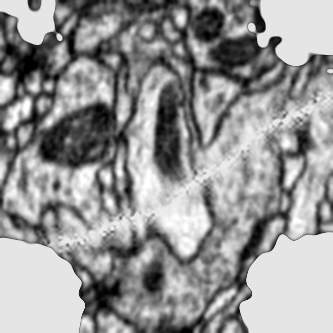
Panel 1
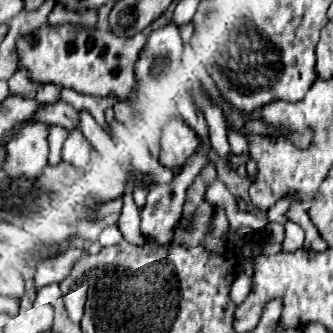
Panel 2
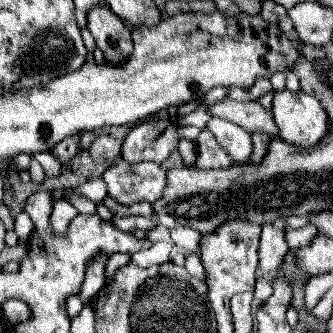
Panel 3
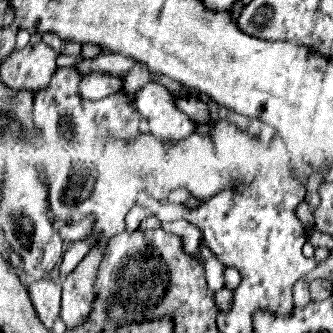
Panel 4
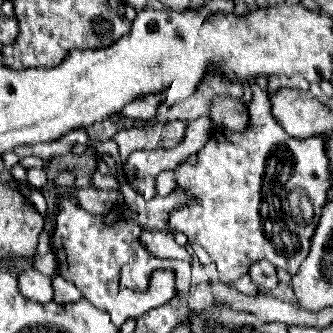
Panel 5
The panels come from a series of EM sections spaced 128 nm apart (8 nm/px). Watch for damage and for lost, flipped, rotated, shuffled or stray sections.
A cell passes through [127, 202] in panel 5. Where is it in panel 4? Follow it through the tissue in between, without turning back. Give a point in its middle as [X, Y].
[85, 176]

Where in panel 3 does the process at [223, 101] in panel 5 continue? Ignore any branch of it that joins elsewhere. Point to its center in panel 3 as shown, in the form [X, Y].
[236, 144]

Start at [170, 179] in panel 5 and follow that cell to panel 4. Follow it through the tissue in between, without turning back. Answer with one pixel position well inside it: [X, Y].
[166, 122]

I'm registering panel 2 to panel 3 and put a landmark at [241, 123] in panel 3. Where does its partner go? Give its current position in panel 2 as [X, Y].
[28, 128]

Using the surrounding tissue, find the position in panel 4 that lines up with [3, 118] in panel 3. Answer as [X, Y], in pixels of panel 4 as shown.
[315, 94]

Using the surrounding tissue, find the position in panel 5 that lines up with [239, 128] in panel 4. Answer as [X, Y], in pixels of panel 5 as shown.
[114, 132]

